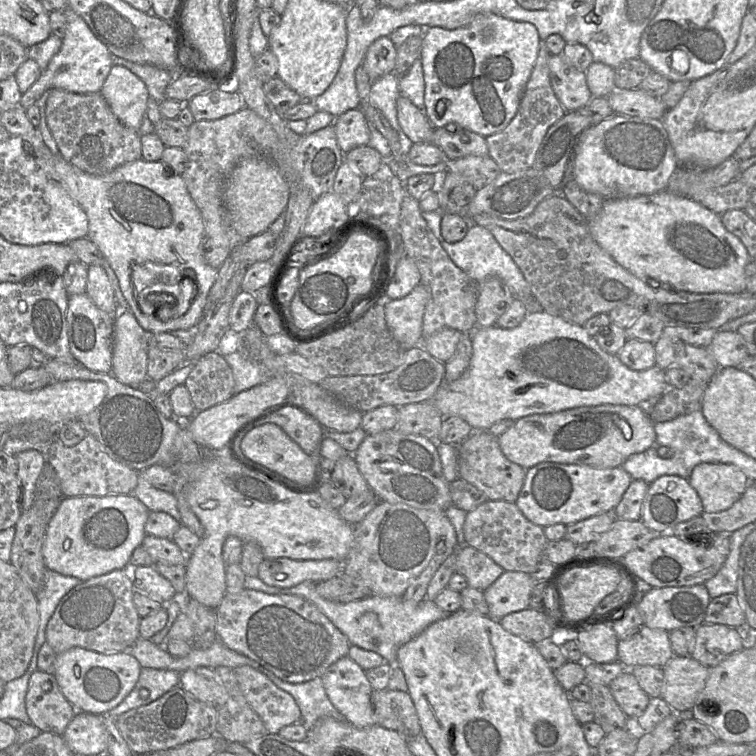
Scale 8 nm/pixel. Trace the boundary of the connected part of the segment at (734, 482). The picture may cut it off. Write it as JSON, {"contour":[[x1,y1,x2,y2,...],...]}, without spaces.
{"contour":[[700,463,688,479,699,495,704,512,730,508,749,485,748,477,733,464]]}

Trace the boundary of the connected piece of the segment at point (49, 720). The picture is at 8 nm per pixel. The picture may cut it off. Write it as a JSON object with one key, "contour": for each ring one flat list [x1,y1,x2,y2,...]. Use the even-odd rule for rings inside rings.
{"contour":[[36,670,29,679,25,705,26,712,34,726,42,732,51,732,57,735,63,735,66,727,77,713,75,707,61,692,55,676,52,673,41,670],[45,681,51,683,51,689,49,691,42,689,42,684]]}

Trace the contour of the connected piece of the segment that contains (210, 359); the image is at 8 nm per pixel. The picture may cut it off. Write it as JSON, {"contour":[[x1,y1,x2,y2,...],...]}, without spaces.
{"contour":[[216,351,196,361,184,384,196,411,204,411,235,395,233,372,224,356]]}

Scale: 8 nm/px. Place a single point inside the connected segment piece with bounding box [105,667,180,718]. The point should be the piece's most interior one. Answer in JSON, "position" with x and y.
{"position":[152,683]}

